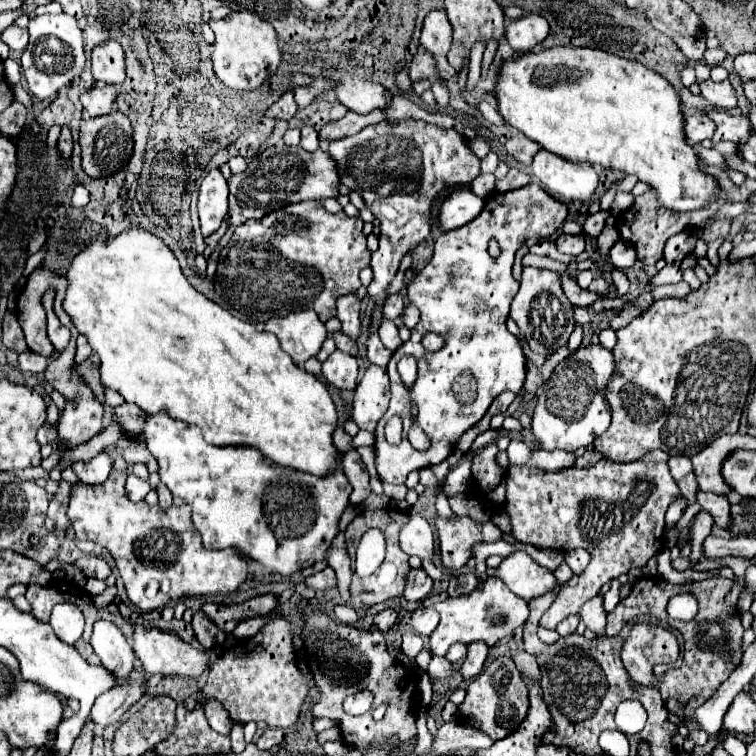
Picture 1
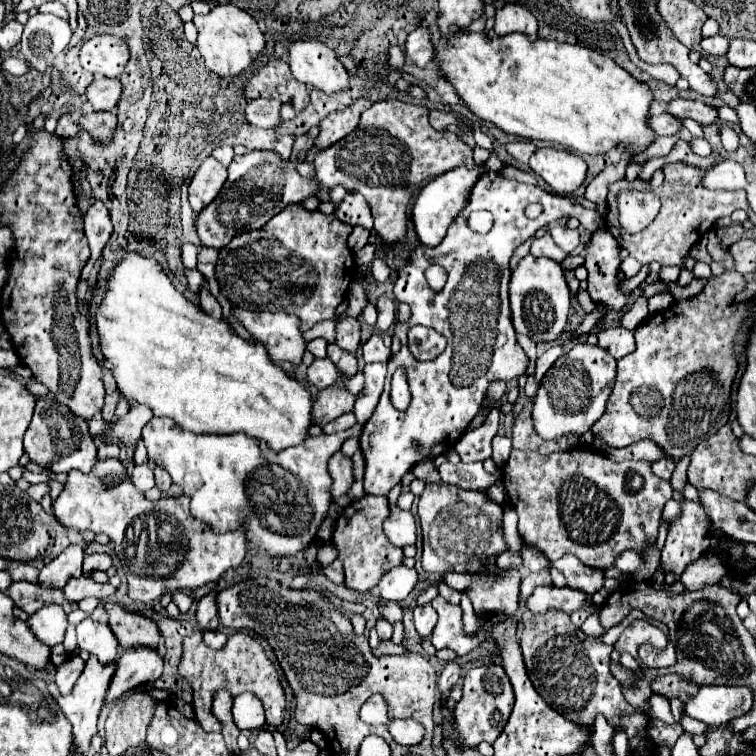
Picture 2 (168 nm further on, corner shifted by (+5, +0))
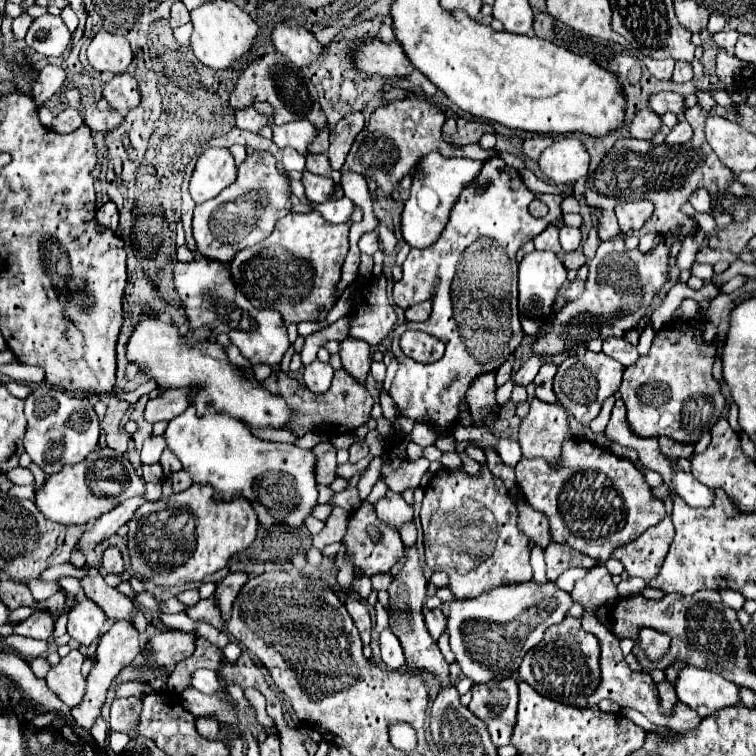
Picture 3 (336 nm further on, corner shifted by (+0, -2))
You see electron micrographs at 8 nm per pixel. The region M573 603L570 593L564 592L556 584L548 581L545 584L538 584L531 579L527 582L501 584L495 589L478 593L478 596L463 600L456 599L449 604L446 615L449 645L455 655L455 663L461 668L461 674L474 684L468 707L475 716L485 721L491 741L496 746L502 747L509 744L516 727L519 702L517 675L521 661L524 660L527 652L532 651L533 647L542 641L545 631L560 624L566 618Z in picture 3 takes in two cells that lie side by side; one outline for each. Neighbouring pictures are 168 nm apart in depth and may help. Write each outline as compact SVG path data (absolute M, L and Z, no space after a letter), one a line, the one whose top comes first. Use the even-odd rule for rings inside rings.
M532 579L509 585L501 584L495 589L478 593L478 596L454 600L449 604L446 615L448 620L446 633L449 635L449 645L455 655L455 663L461 668L461 674L469 678L474 685L517 677L518 668L525 654L542 641L545 631L566 618L573 603L570 593L564 592L556 584L548 581L545 584L538 584Z
M517 677L472 686L469 710L485 721L491 741L498 747L511 742L517 723L519 690Z

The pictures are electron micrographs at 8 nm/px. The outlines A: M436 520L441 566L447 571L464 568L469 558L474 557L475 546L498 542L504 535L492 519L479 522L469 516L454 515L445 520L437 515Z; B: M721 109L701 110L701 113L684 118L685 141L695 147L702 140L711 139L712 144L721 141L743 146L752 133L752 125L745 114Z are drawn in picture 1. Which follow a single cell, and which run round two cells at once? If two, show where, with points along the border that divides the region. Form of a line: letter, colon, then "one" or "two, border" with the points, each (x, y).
A: one
B: two, border (701, 113), (707, 116), (714, 124), (714, 131), (710, 138)

